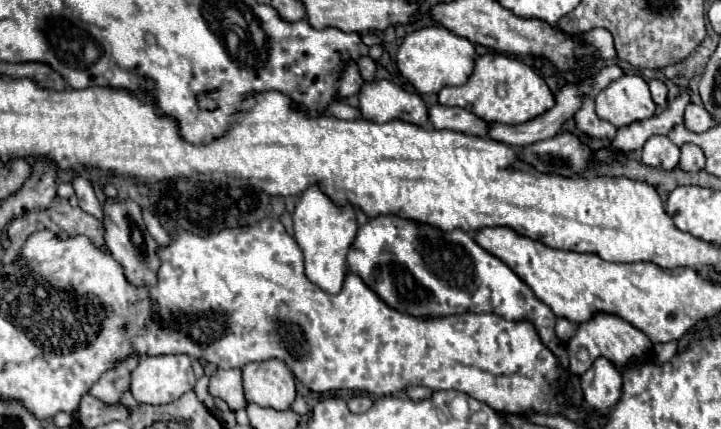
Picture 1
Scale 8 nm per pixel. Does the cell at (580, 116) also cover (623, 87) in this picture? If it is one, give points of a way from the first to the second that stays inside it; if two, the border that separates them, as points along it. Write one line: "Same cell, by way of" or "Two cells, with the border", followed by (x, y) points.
Two cells, with the border (595, 99), (596, 114), (600, 118), (602, 118), (602, 120), (607, 120), (608, 122), (614, 124), (614, 126), (616, 126), (617, 129)

